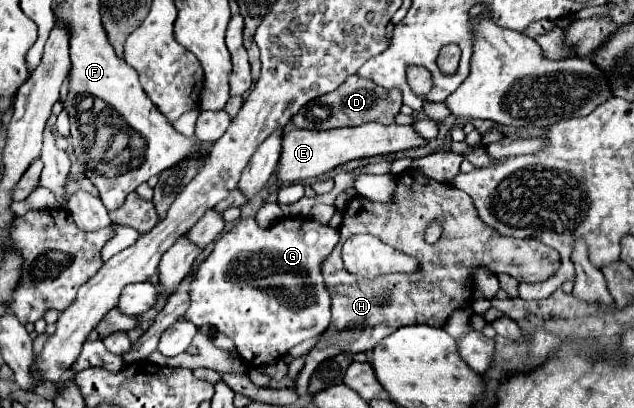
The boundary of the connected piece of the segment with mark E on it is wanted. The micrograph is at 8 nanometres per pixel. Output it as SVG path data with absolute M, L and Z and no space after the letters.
M364 123L358 127L340 127L330 131L310 131L310 129L292 129L282 133L282 153L276 169L276 177L282 183L294 183L310 177L318 177L352 159L372 157L372 155L390 155L396 151L420 147L426 141L412 129L402 125L380 125Z

